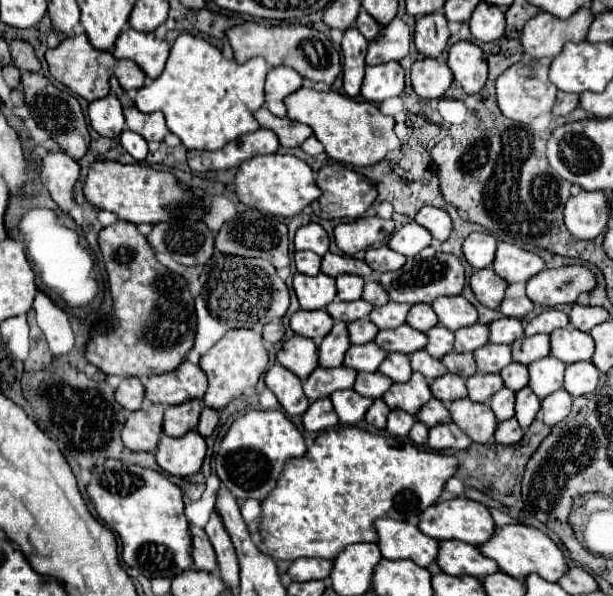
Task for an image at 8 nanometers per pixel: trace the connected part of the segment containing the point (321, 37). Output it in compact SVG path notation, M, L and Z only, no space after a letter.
M242 23L242 25L228 29L226 35L234 49L234 59L238 63L246 63L252 57L264 57L270 67L288 65L296 69L302 77L312 79L312 81L324 81L326 85L332 85L340 73L340 57L332 41L324 33L312 27L306 27L306 25L264 27L256 23Z

